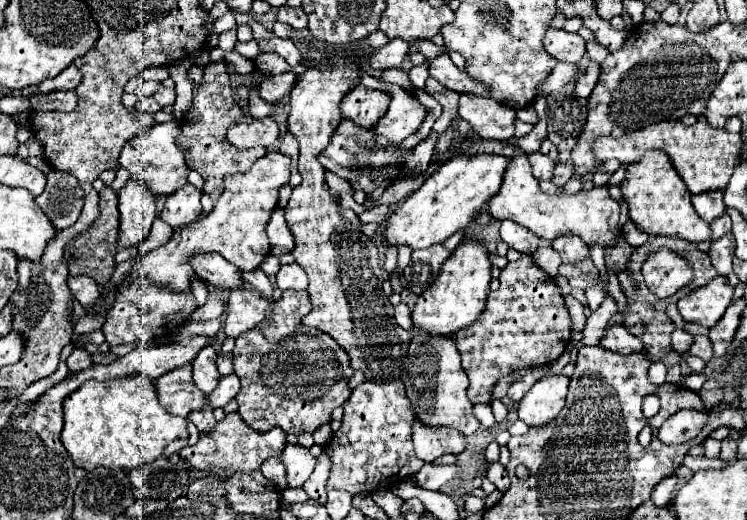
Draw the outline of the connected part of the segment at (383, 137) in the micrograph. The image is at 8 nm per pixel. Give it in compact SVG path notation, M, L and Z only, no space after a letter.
M364 72L361 73L359 84L367 88L391 91L389 111L383 115L383 119L379 119L375 127L377 143L381 147L401 143L405 137L413 135L421 127L427 115L427 107L419 103L411 93L403 91L399 85L385 83Z

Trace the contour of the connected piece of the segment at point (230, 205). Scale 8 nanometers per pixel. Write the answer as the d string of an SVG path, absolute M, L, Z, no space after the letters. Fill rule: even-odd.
M267 153L259 159L247 173L233 173L223 177L223 193L215 203L213 213L199 217L197 223L191 223L179 231L175 231L173 239L163 247L147 253L129 273L129 277L139 277L141 273L149 273L153 279L169 283L175 291L191 291L189 289L189 275L191 253L219 253L227 261L233 261L241 271L257 269L265 257L269 255L269 237L267 237L267 223L271 213L277 207L279 189L289 183L289 157L283 153Z

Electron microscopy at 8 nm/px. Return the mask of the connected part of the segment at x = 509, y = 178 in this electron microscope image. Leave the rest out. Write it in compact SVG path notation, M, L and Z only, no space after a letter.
M465 139L457 153L477 155L477 153L497 153L497 155L509 155L511 163L507 165L507 171L503 175L501 189L495 197L489 199L489 213L503 221L515 221L527 229L531 229L535 235L551 241L557 235L573 233L579 235L587 245L599 243L603 247L611 247L619 237L623 237L621 229L617 229L619 219L619 203L611 199L607 187L593 187L589 191L579 191L573 195L547 195L539 189L539 181L531 173L531 165L527 159L527 153L521 151L515 145L507 145L501 141L489 141L489 139Z

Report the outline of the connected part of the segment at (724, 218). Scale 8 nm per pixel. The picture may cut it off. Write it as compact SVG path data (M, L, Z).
M723 213L721 217L717 217L713 223L711 223L711 229L713 229L713 241L719 239L719 235L725 235L729 229L731 229L731 219L727 213Z

